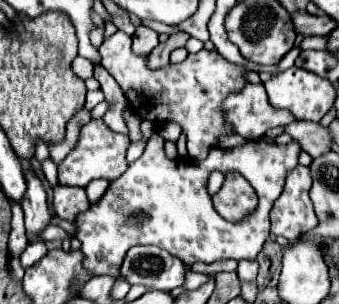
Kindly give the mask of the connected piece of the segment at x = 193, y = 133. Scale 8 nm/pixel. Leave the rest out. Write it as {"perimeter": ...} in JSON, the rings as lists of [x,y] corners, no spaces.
{"perimeter":[[[115,31],[111,37],[105,37],[99,45],[99,53],[101,65],[119,83],[137,117],[151,123],[173,121],[181,125],[191,159],[205,159],[211,149],[219,147],[219,137],[233,135],[231,125],[225,119],[223,101],[229,93],[239,93],[247,85],[247,67],[223,59],[217,51],[201,49],[195,55],[189,53],[183,63],[169,63],[152,71],[147,69],[147,55],[133,53],[131,37],[123,31]]]}

